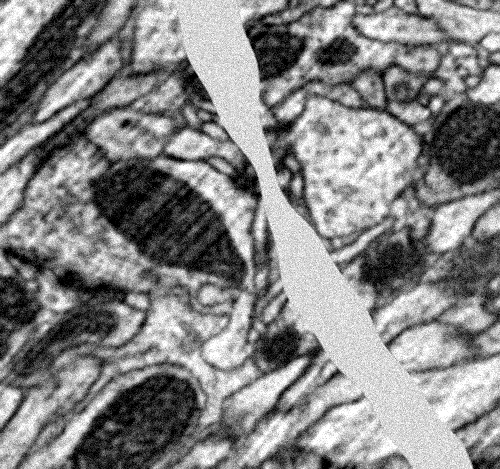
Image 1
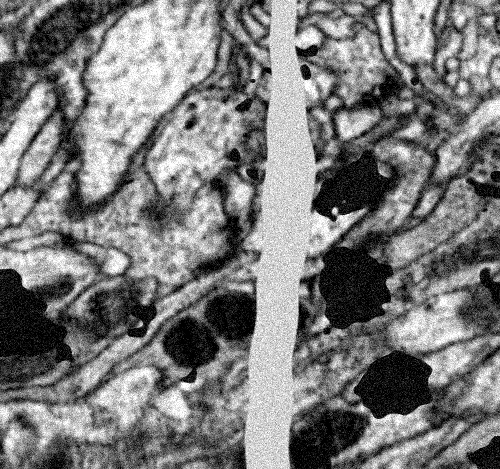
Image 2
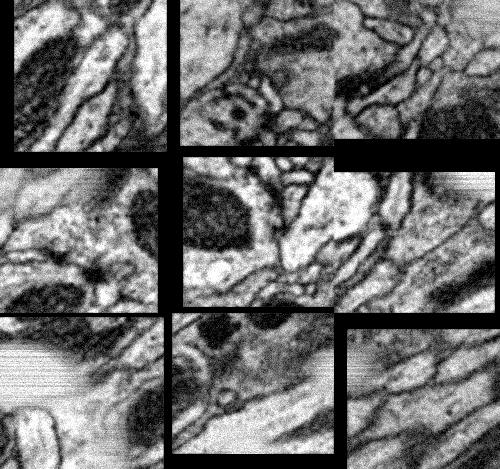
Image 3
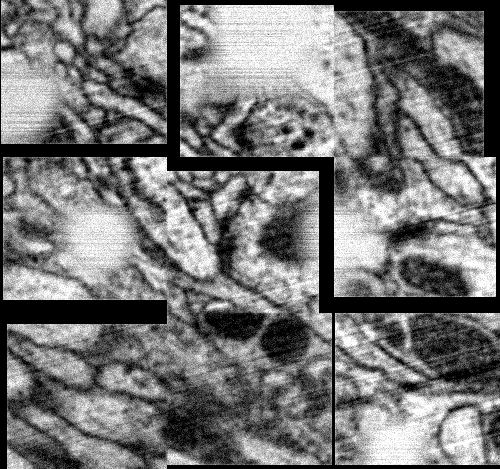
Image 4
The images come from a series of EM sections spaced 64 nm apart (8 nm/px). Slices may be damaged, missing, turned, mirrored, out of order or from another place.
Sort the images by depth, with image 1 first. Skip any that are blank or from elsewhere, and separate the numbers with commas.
1, 3, 4, 2

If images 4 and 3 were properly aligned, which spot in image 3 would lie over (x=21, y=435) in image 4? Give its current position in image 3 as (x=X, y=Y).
(x=497, y=440)

